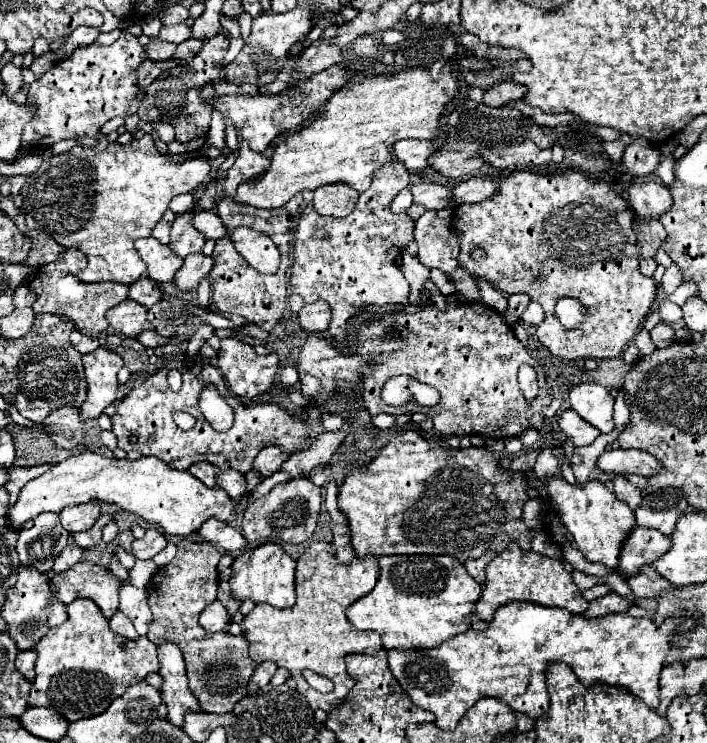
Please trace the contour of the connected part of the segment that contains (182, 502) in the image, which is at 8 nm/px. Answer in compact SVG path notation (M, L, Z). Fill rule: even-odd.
M82 452L56 464L52 470L28 482L20 490L18 502L10 508L12 528L20 530L26 520L36 518L40 512L60 512L64 506L84 504L90 500L116 504L118 508L160 526L166 534L178 536L196 532L200 524L212 516L222 522L236 518L234 502L224 490L208 488L186 470L180 472L166 462L160 462L160 458L142 456L138 460L118 460L104 458L96 452Z

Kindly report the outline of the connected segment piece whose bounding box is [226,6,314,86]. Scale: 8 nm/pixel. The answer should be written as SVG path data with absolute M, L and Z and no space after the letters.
M298 6L290 12L284 14L260 14L252 22L252 32L244 40L244 50L240 56L226 66L226 82L240 86L240 84L254 84L254 86L264 86L274 80L274 76L282 70L286 62L286 52L288 48L296 42L302 40L310 30L312 30L312 16L314 10L310 6Z

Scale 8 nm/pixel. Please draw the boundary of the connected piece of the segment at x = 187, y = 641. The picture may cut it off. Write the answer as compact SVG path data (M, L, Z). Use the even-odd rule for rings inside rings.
M178 542L178 552L176 558L166 564L164 568L160 568L152 580L148 582L146 590L148 590L148 606L152 612L152 622L150 622L150 632L148 638L154 644L160 644L162 640L168 640L172 644L176 644L186 660L186 670L188 670L188 686L192 690L192 694L198 698L200 706L204 712L232 712L234 704L244 698L246 694L246 686L248 680L256 668L256 662L252 662L248 658L248 642L244 636L232 636L230 632L206 632L200 624L198 624L198 616L200 612L212 604L216 600L216 590L218 590L218 562L222 558L222 554L218 552L218 548L214 548L208 542Z

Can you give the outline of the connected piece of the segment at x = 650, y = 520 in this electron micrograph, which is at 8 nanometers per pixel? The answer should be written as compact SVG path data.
M662 490L660 494L644 494L640 506L634 510L636 524L644 528L660 530L670 536L674 532L676 520L686 512L688 502L678 490Z

